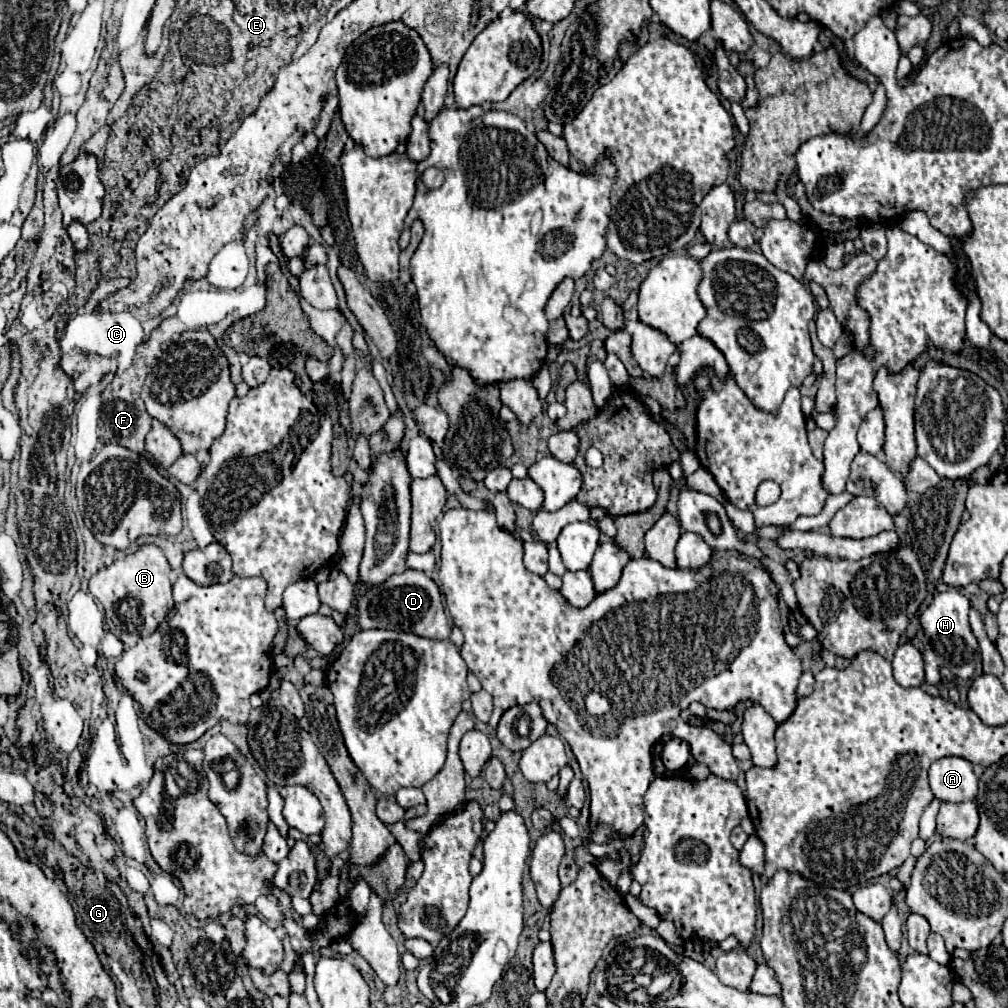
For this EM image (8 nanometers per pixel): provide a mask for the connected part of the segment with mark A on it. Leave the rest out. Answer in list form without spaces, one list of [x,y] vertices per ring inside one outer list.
[[[945,756],[929,768],[931,790],[943,802],[973,800],[977,796],[977,782],[973,764],[959,756]]]

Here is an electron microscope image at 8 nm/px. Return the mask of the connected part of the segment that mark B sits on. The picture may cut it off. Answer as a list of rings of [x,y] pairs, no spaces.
[[[143,544],[139,550],[101,568],[89,580],[89,592],[103,604],[109,630],[125,644],[135,646],[139,638],[153,634],[173,608],[171,596],[171,566],[161,548]]]

